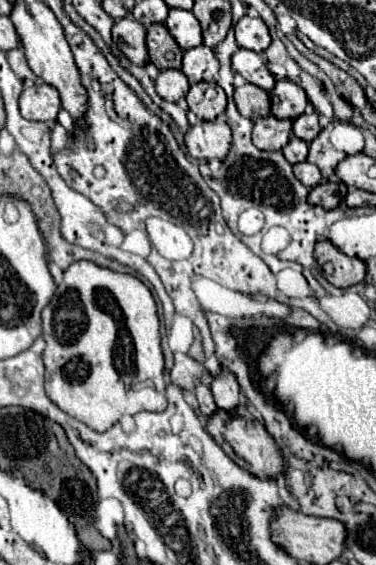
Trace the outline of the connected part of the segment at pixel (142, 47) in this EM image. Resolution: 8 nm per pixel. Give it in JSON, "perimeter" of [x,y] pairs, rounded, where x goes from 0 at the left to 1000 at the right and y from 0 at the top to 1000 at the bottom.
{"perimeter":[[[319,32],[298,50],[298,71],[351,113],[388,113],[388,50],[356,32]]]}

